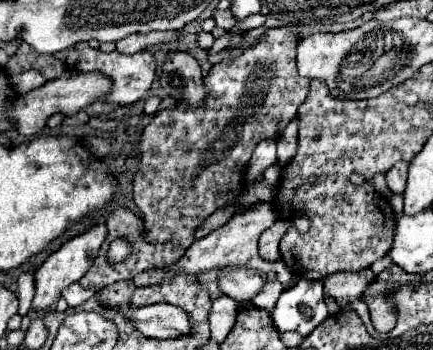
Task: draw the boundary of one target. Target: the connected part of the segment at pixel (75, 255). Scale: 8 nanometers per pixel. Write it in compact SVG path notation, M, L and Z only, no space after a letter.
M97 223L95 227L87 229L85 233L77 235L73 239L69 239L55 253L51 253L43 261L43 265L37 269L37 273L35 273L35 289L37 289L37 293L35 293L35 299L33 299L33 307L35 309L49 309L61 297L61 291L67 285L79 281L87 273L91 263L95 261L105 237L107 237L107 225L105 223Z

